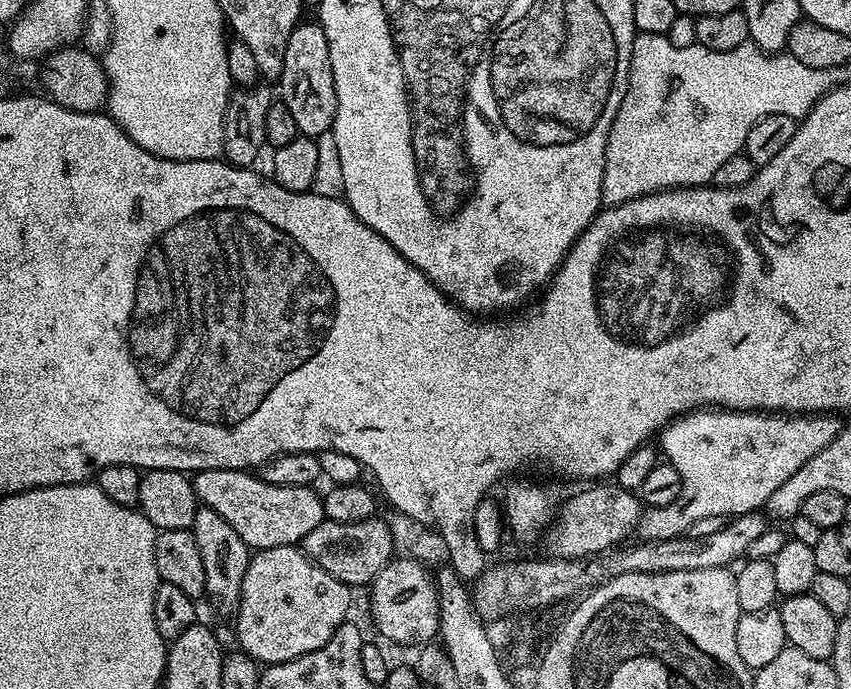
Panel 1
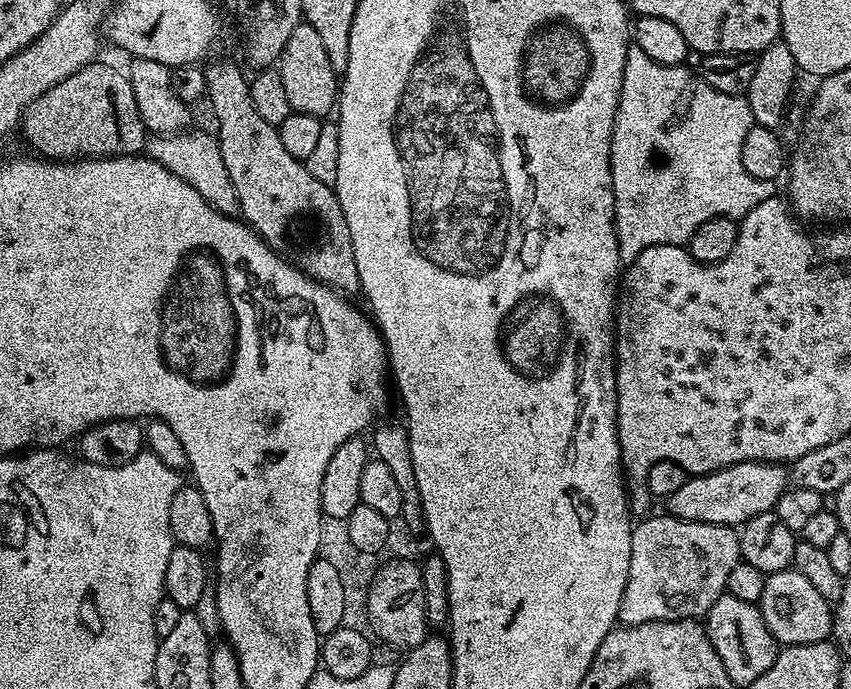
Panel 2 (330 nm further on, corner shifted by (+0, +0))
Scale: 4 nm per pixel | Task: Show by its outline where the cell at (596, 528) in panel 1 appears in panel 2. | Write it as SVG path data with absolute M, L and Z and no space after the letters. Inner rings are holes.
M761 460L750 462L738 462L725 468L719 468L716 472L692 474L686 482L682 482L679 490L674 490L666 498L667 511L680 520L690 522L706 522L707 524L726 524L729 526L743 526L750 518L754 518L763 512L771 512L776 507L778 498L785 495L790 484L790 472L783 464L767 464Z

